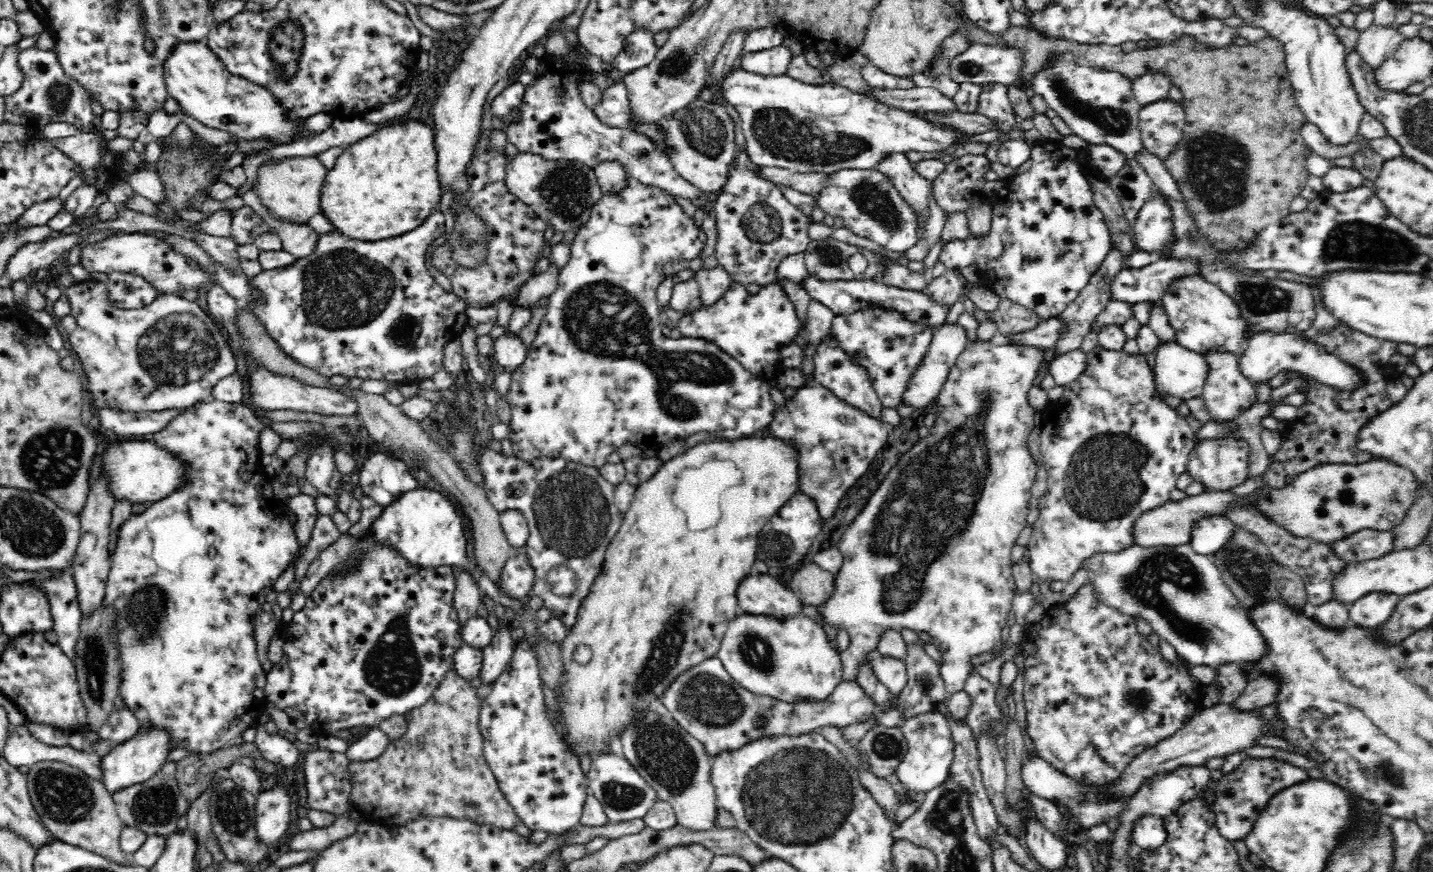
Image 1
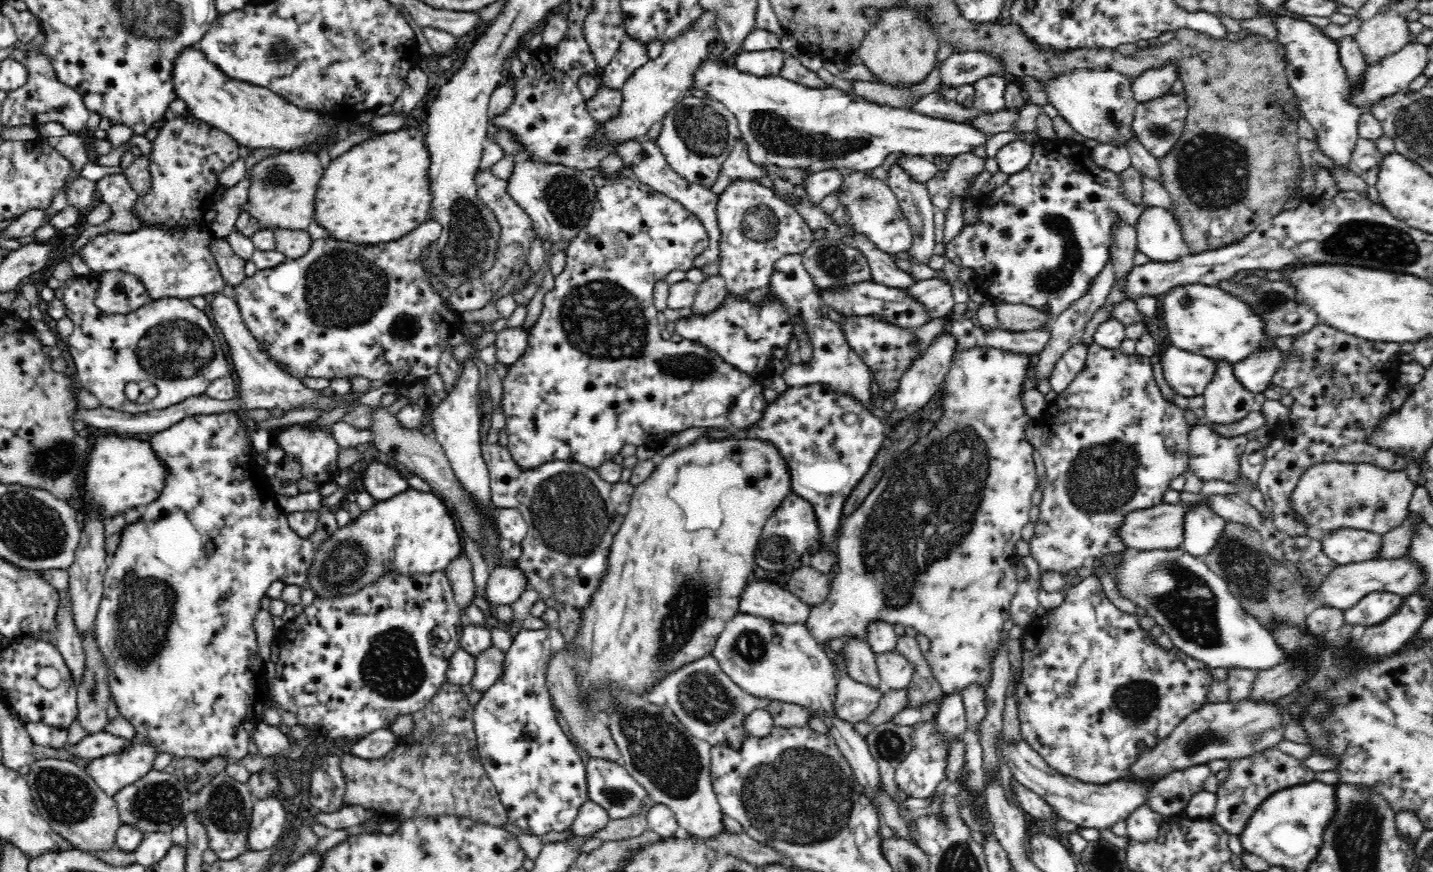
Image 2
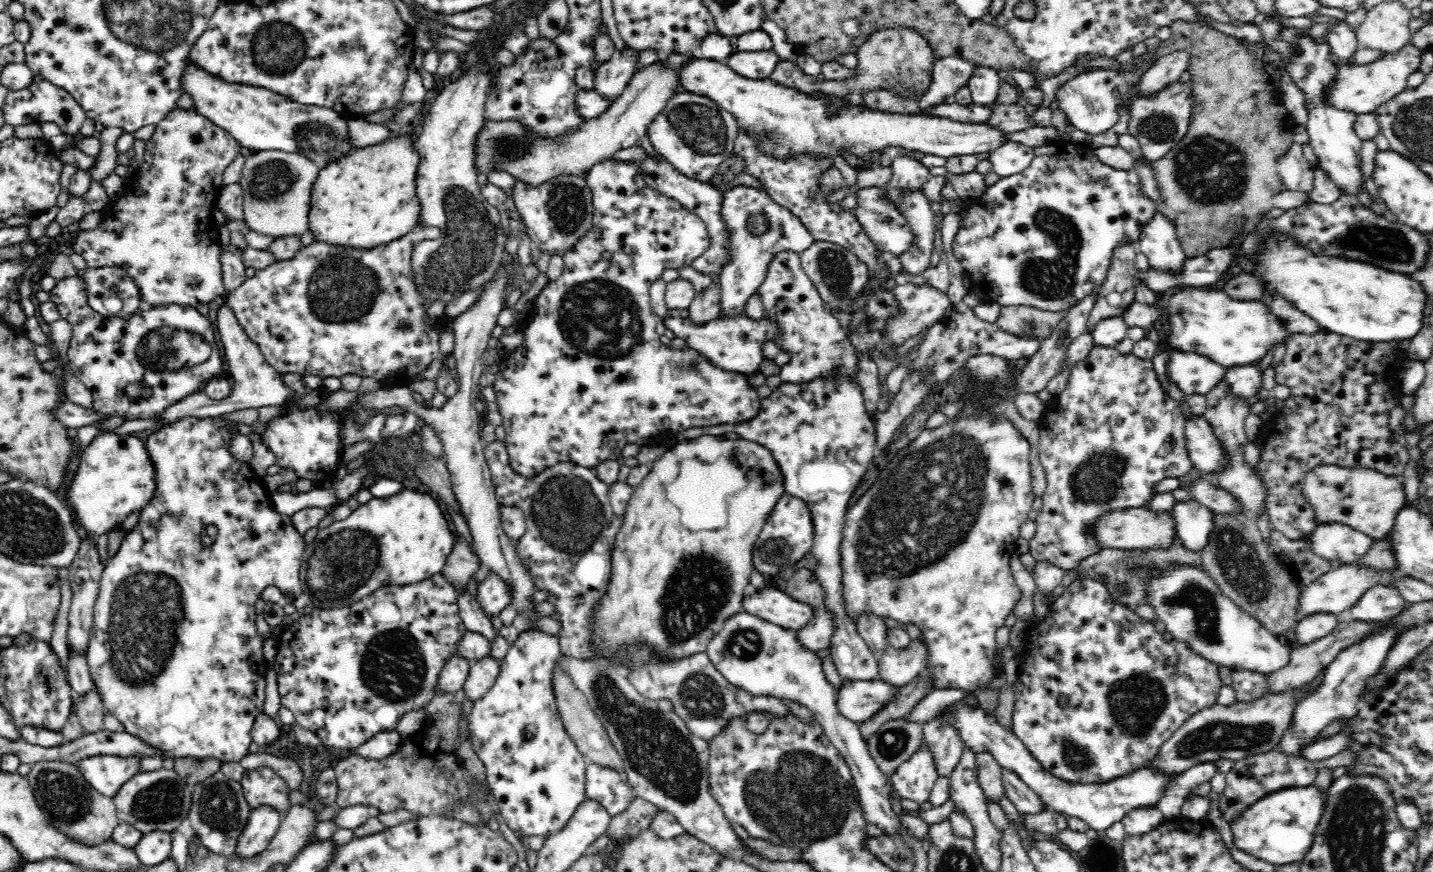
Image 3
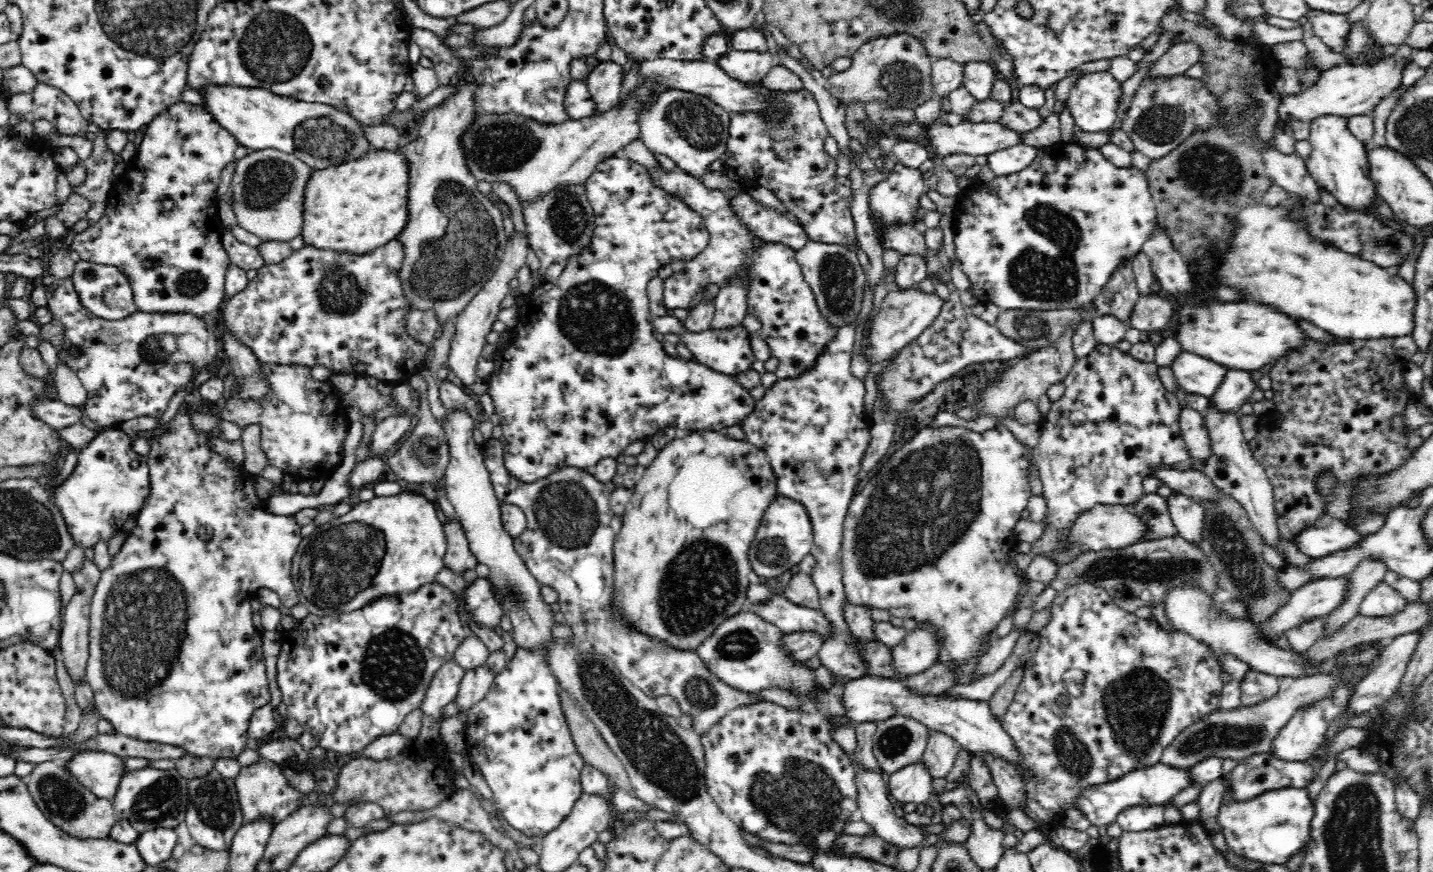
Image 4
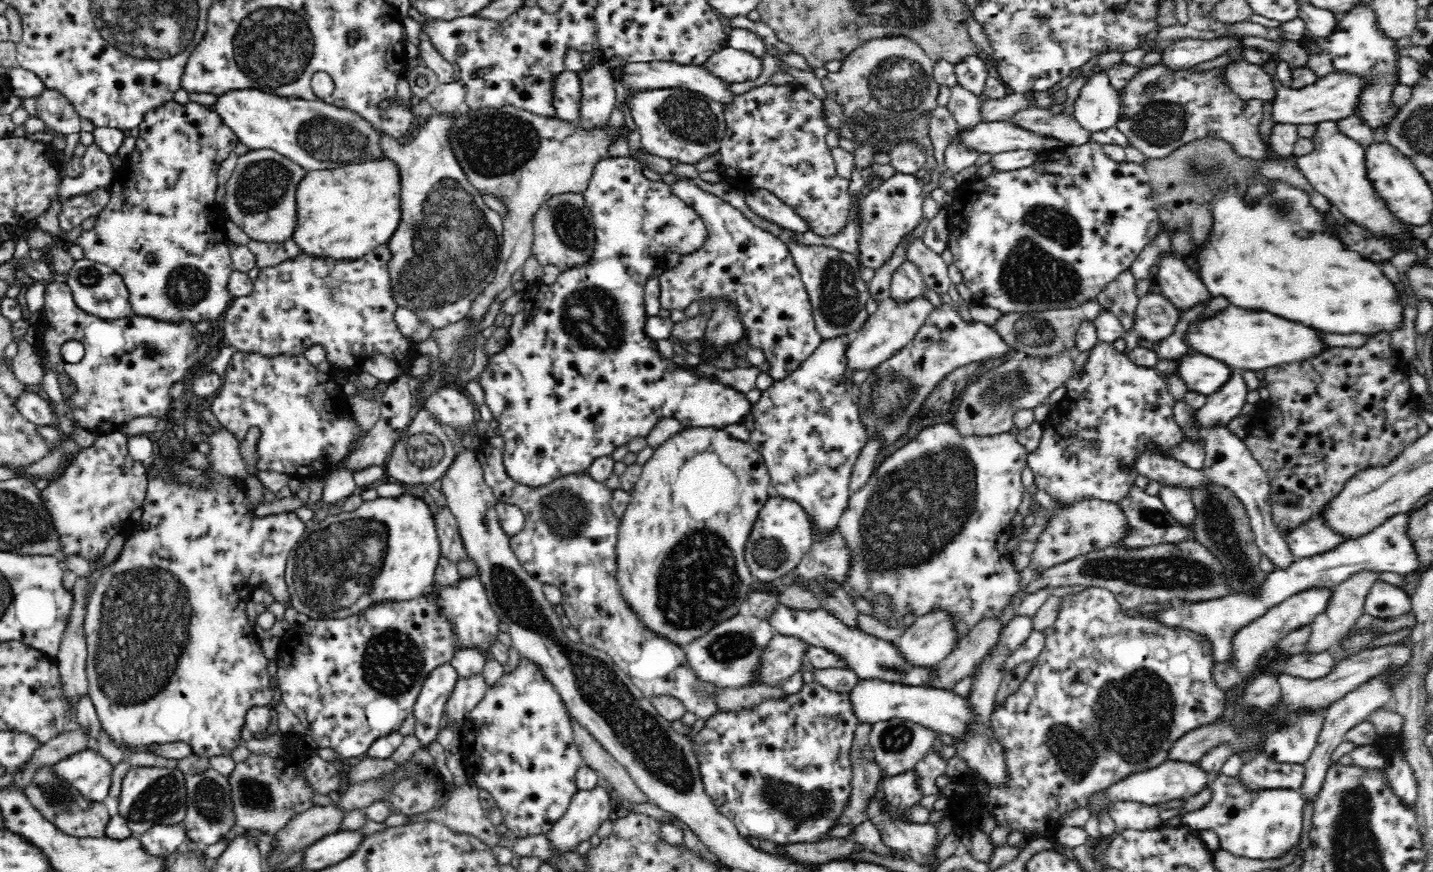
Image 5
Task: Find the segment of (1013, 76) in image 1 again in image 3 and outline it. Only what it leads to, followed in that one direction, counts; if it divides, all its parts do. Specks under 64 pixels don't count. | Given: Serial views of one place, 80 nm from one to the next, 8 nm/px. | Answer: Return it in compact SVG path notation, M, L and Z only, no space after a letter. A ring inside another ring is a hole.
M958 56L939 57L933 64L932 80L926 93L918 100L920 115L932 115L929 110L964 87L976 64Z

